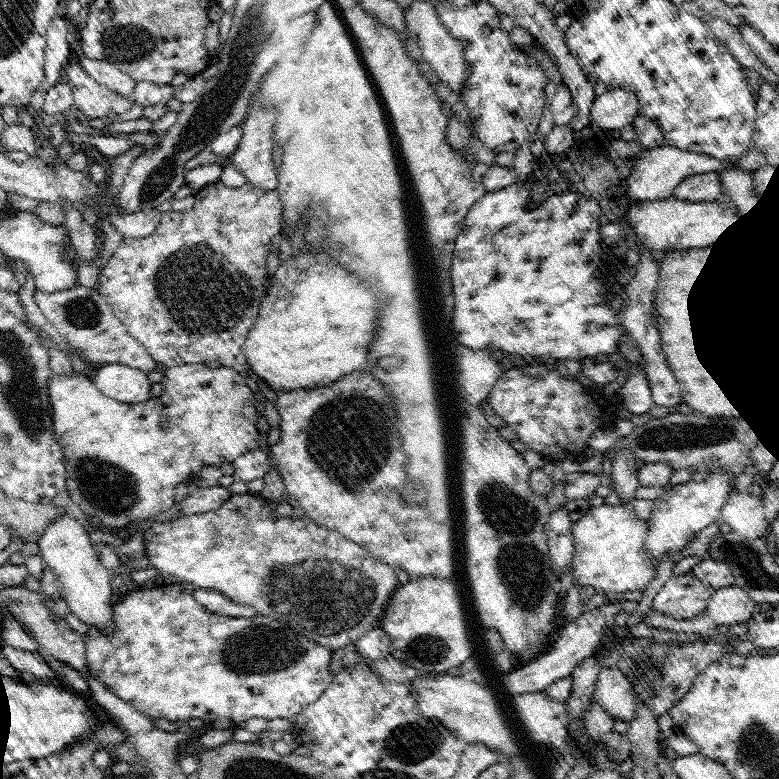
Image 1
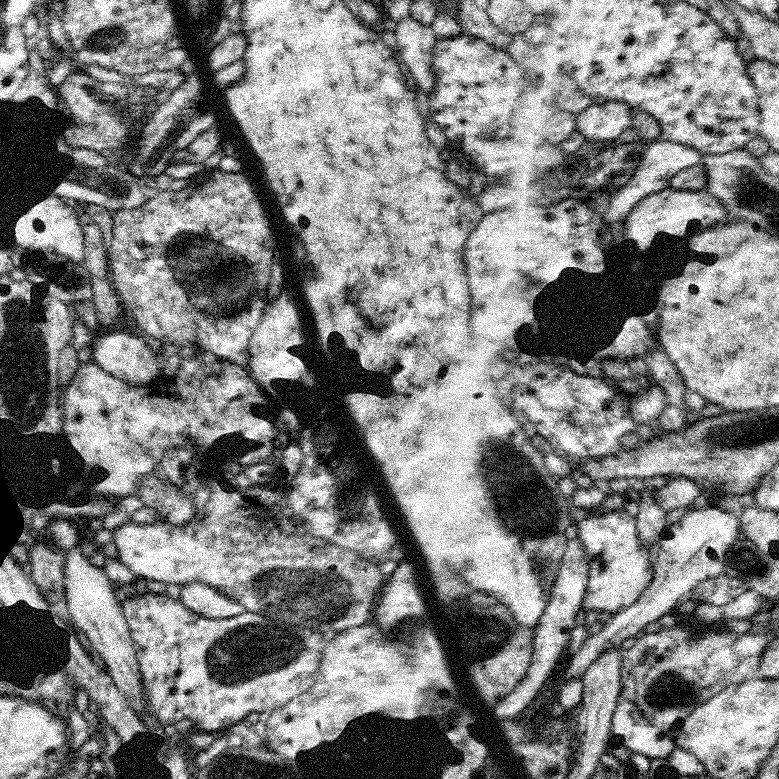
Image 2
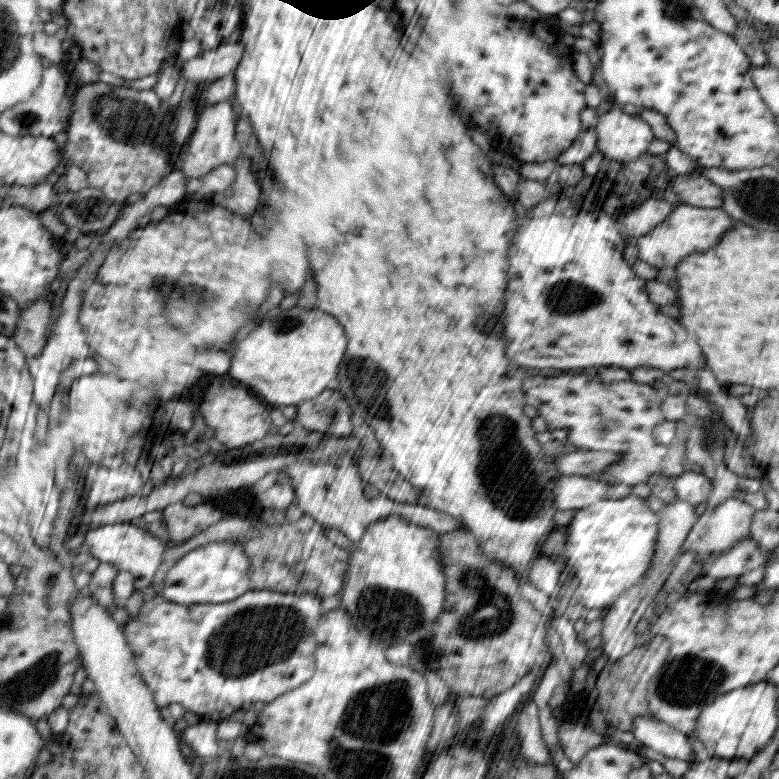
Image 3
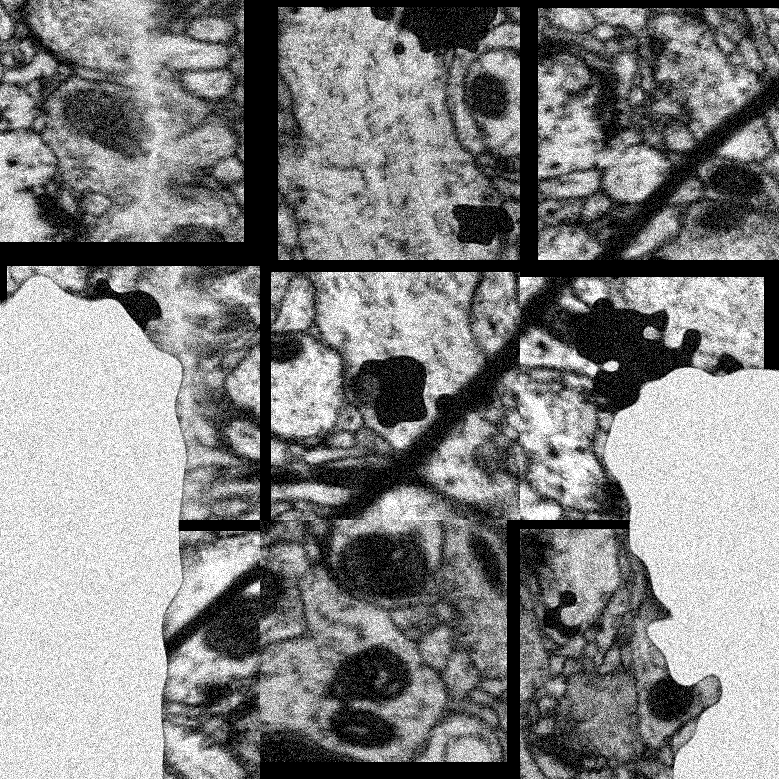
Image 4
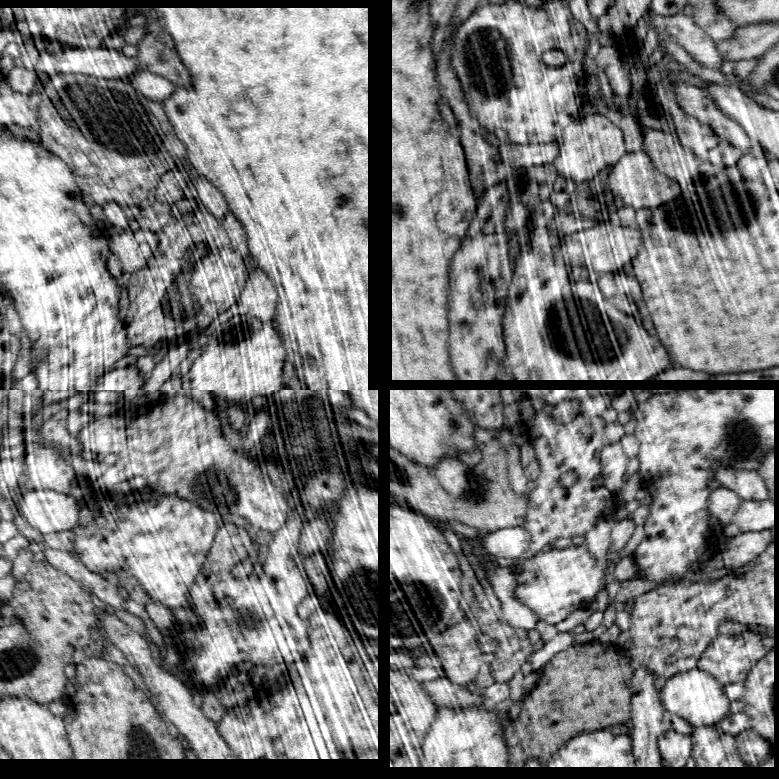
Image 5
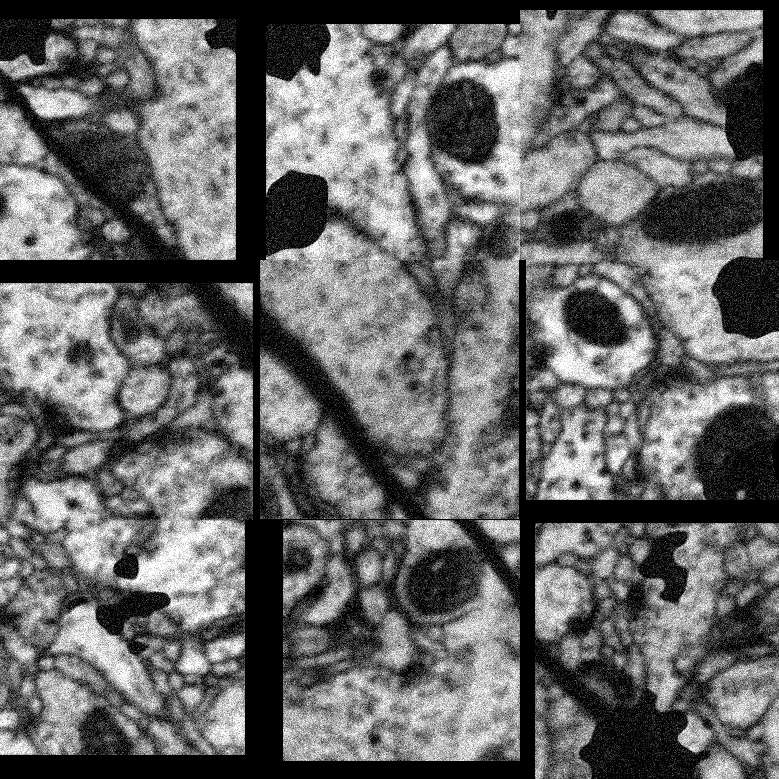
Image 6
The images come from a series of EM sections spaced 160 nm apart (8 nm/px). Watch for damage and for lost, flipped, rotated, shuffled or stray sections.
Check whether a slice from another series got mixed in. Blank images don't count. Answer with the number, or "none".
none

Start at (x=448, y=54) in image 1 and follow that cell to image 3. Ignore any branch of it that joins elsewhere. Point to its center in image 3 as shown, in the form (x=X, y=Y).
(x=435, y=7)

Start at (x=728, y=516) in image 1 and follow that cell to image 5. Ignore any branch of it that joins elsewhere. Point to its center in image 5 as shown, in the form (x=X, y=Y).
(x=751, y=517)

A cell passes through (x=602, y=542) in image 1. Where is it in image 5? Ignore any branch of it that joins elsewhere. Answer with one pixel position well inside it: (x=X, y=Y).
(x=557, y=582)

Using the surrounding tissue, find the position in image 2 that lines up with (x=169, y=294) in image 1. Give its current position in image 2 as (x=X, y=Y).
(x=172, y=269)

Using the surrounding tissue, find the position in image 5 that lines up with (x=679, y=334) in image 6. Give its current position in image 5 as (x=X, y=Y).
(x=669, y=344)

